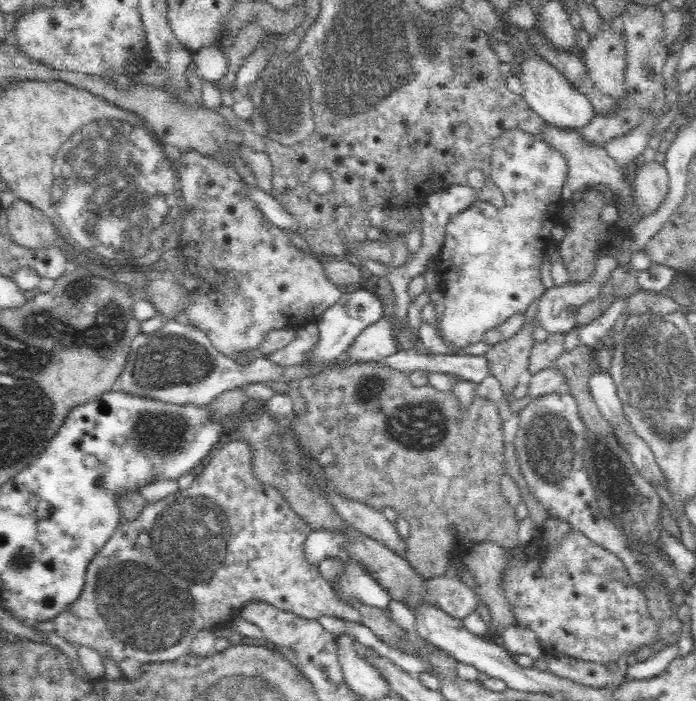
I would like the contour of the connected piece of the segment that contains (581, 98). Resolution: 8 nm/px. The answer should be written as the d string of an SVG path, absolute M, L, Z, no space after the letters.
M524 52L524 58L520 62L520 74L517 78L523 88L521 93L523 99L530 106L529 110L536 119L548 121L555 127L574 129L580 132L594 116L595 112L590 99L576 90L554 65L540 55Z

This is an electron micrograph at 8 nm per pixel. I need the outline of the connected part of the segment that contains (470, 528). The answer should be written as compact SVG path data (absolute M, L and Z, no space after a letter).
M376 361L352 362L352 364L338 364L326 368L324 372L312 374L299 380L298 391L306 402L305 414L293 413L288 423L292 426L294 436L297 438L302 451L311 456L316 456L323 449L329 447L335 455L336 464L321 468L321 476L327 482L327 488L331 488L334 494L341 494L346 498L353 498L362 504L367 504L376 510L383 510L386 507L393 508L402 515L409 524L409 538L406 542L405 559L412 565L412 568L424 579L431 579L448 574L450 571L450 560L457 557L458 552L464 552L476 541L492 541L505 549L514 549L519 546L518 518L516 518L516 507L511 506L502 494L500 485L501 476L505 473L505 438L502 432L503 422L498 415L498 404L494 401L476 396L471 402L472 406L464 409L460 407L458 398L454 391L440 390L429 383L416 387L409 379L406 372L394 370Z

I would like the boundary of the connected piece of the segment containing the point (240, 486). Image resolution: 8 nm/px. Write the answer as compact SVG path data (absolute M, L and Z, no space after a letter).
M240 439L228 442L216 451L208 465L200 474L195 476L188 490L178 490L170 498L160 499L153 503L146 502L138 518L120 520L120 524L114 529L107 543L87 565L85 583L80 596L72 604L69 604L65 611L58 614L58 617L53 619L56 635L79 648L79 653L82 655L85 652L85 647L89 647L100 653L103 660L112 660L117 666L125 660L136 660L144 665L175 662L191 651L192 642L198 632L205 629L215 632L226 628L234 619L241 617L242 606L254 600L267 602L280 610L291 612L306 619L317 620L323 615L328 615L344 621L362 622L362 614L350 603L338 599L333 586L321 575L319 567L306 560L305 540L312 531L309 523L302 520L302 517L298 516L296 511L286 502L281 490L273 486L266 486L257 479L253 473L253 451L250 444Z

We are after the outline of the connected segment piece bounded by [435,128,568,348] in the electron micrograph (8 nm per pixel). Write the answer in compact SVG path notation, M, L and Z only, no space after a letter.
M512 128L502 132L502 137L495 143L494 151L491 159L491 177L494 184L502 191L506 204L500 210L494 207L490 202L478 201L474 202L470 208L450 216L448 225L446 225L446 234L444 244L438 255L437 272L438 278L442 285L440 286L442 292L445 294L445 309L443 315L439 318L439 334L443 336L445 342L453 343L456 347L465 348L470 344L480 342L482 335L488 328L492 328L506 322L508 318L512 318L514 314L522 314L528 310L528 306L533 302L537 302L542 294L545 292L544 284L542 284L542 277L540 276L540 268L542 268L542 258L547 253L549 245L554 243L552 239L552 228L561 224L560 221L562 209L562 190L567 180L568 166L566 158L556 149L540 140L538 133L534 130L525 130L523 128Z

